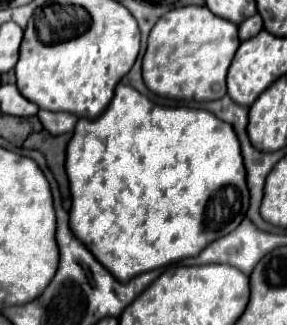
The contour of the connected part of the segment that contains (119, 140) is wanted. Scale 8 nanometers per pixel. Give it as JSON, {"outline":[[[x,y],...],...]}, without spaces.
{"outline":[[[118,84],[114,90],[114,98],[108,104],[108,108],[94,120],[88,118],[80,118],[74,130],[74,136],[68,142],[68,152],[66,152],[66,174],[68,174],[68,182],[70,182],[70,196],[72,196],[72,206],[70,206],[70,230],[72,234],[94,254],[94,258],[108,268],[114,278],[128,282],[130,278],[142,274],[142,272],[150,272],[156,268],[162,268],[170,262],[188,258],[188,256],[198,256],[210,242],[214,242],[216,238],[230,234],[246,216],[246,208],[248,208],[248,188],[246,188],[246,170],[242,164],[242,154],[240,154],[240,144],[238,138],[234,136],[234,128],[230,128],[230,124],[218,120],[214,114],[210,114],[208,110],[196,110],[196,108],[186,108],[186,106],[178,106],[178,108],[168,108],[168,106],[158,106],[154,102],[150,102],[144,94],[140,94],[138,90],[134,90],[132,86],[124,86]]]}

